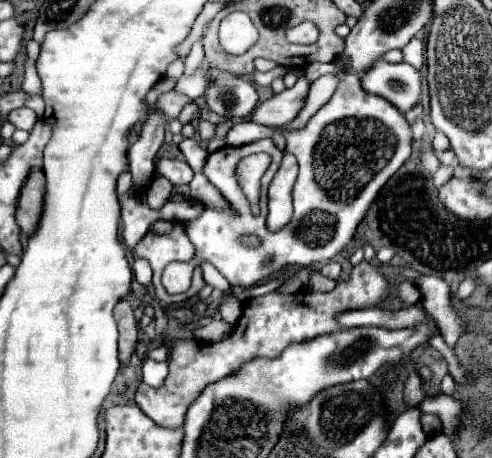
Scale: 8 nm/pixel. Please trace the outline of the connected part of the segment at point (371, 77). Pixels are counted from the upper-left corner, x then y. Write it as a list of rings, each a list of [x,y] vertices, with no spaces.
[[[379,62],[371,72],[361,74],[363,90],[393,102],[401,112],[413,108],[421,98],[421,74],[411,64]]]

